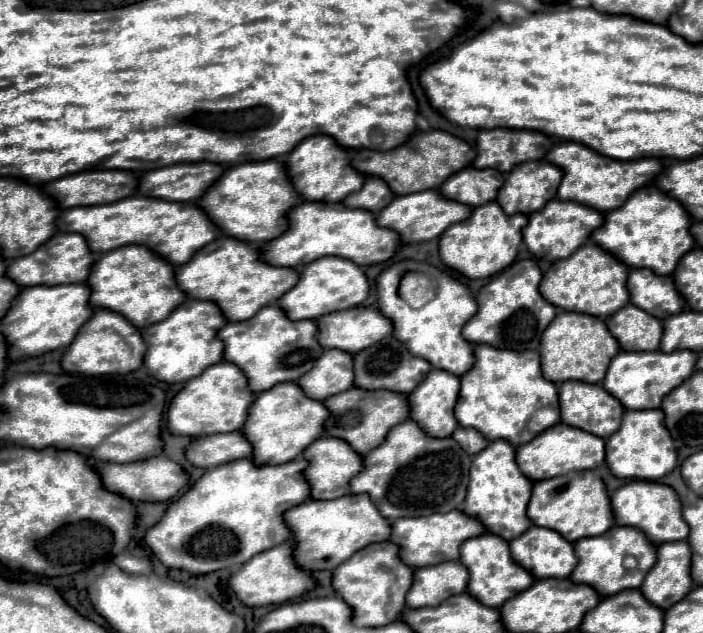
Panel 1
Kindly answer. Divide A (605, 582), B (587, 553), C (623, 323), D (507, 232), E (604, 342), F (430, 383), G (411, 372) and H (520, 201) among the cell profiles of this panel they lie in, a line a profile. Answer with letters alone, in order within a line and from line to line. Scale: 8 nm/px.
A B
C
D
E
F
G
H

